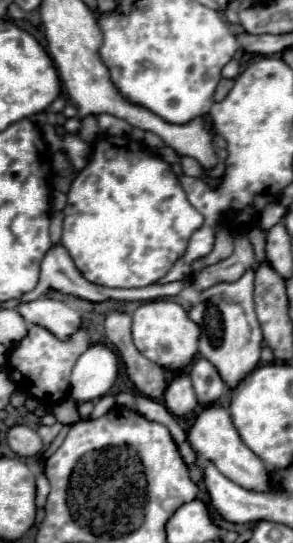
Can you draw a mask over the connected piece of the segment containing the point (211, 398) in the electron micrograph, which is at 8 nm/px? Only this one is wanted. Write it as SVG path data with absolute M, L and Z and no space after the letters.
M200 357L192 363L190 377L192 377L192 385L194 385L194 391L200 399L200 403L210 405L210 403L218 401L226 389L226 383L222 381L216 367L204 357Z

